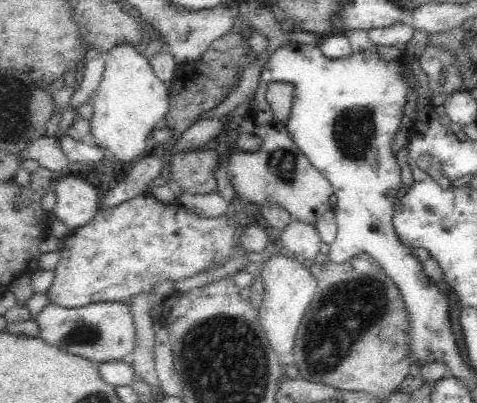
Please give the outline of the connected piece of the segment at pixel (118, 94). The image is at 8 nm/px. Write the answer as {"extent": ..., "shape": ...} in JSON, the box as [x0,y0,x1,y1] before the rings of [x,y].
{"extent":[88,44,170,164],"shape":[[[122,44],[111,48],[106,54],[105,68],[98,89],[92,95],[93,113],[92,117],[88,119],[90,124],[88,141],[108,149],[112,153],[112,157],[120,164],[134,163],[145,157],[146,151],[148,151],[146,139],[154,128],[163,123],[163,117],[168,113],[169,99],[170,94],[166,90],[164,82],[154,75],[154,70],[142,55],[140,48]]]}

